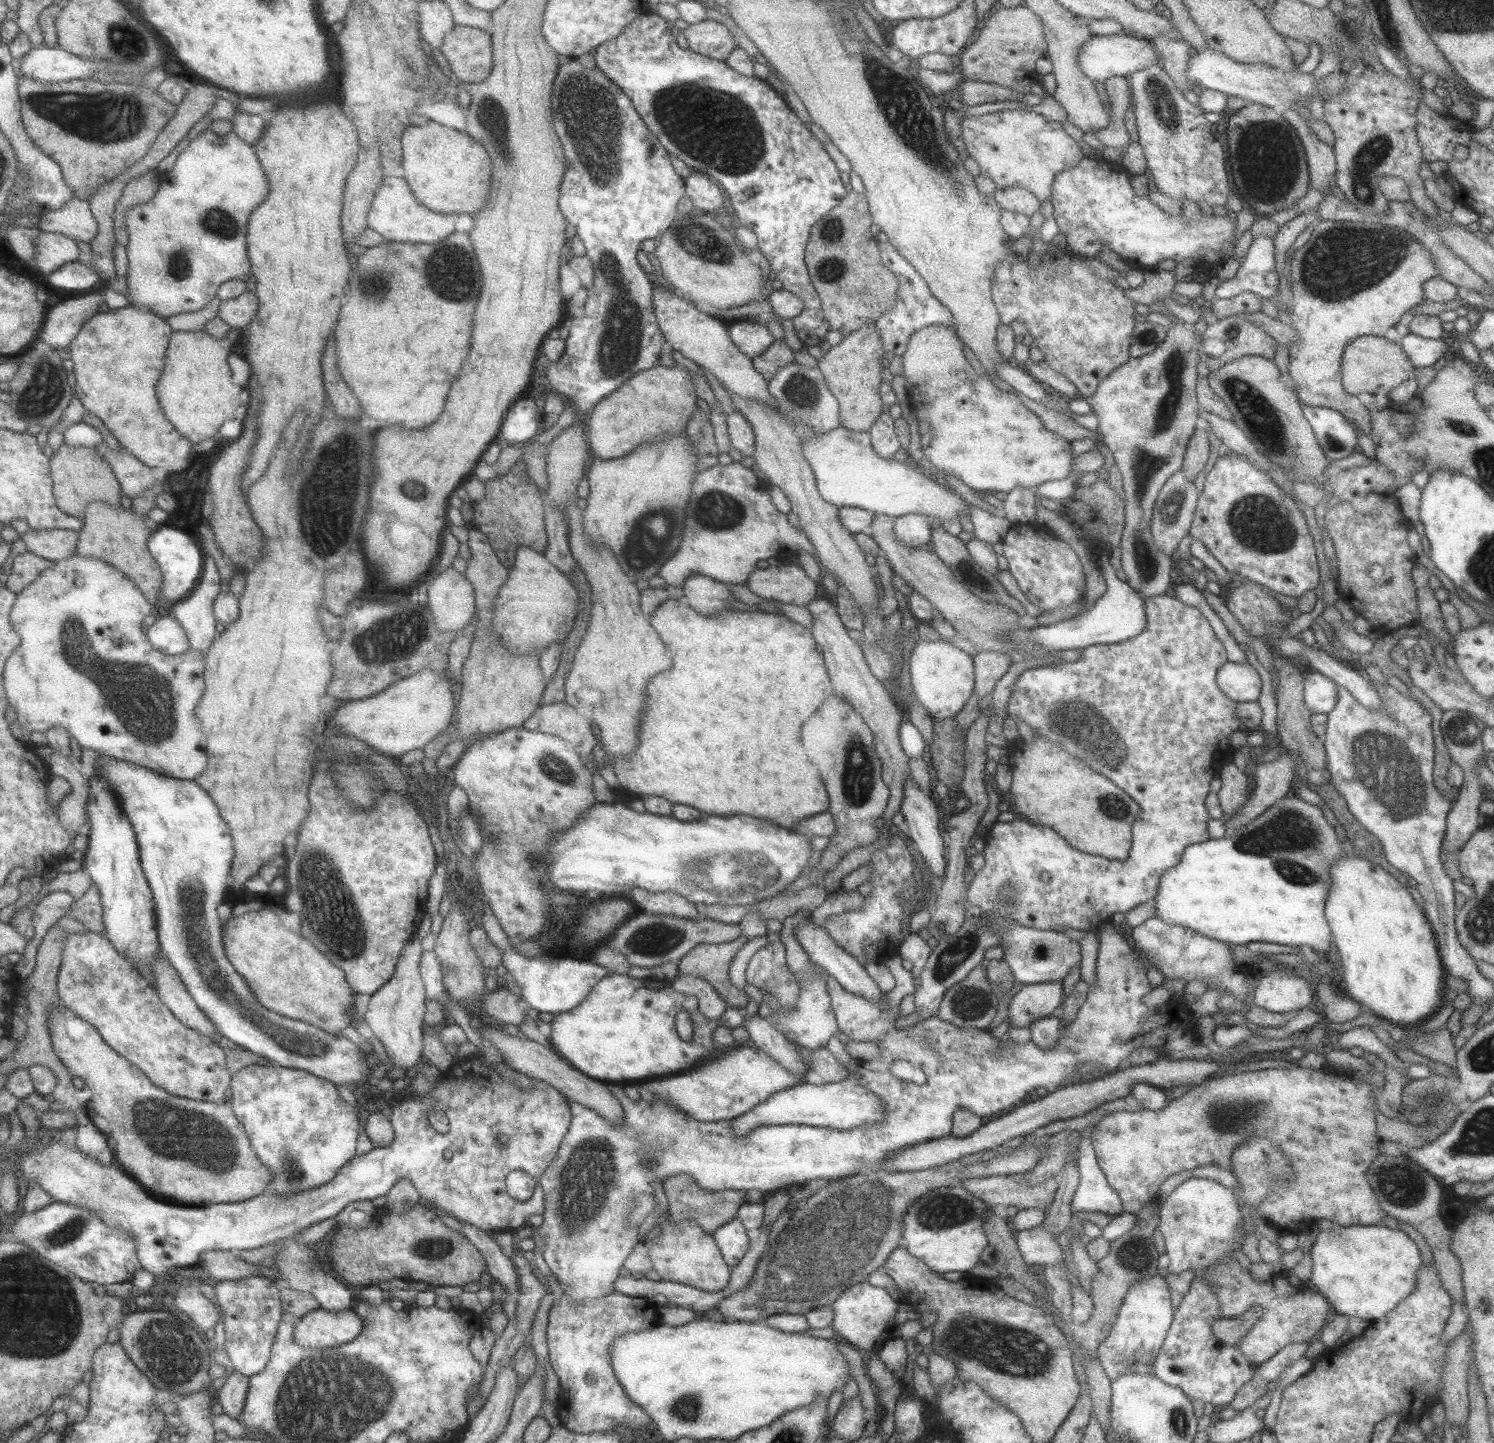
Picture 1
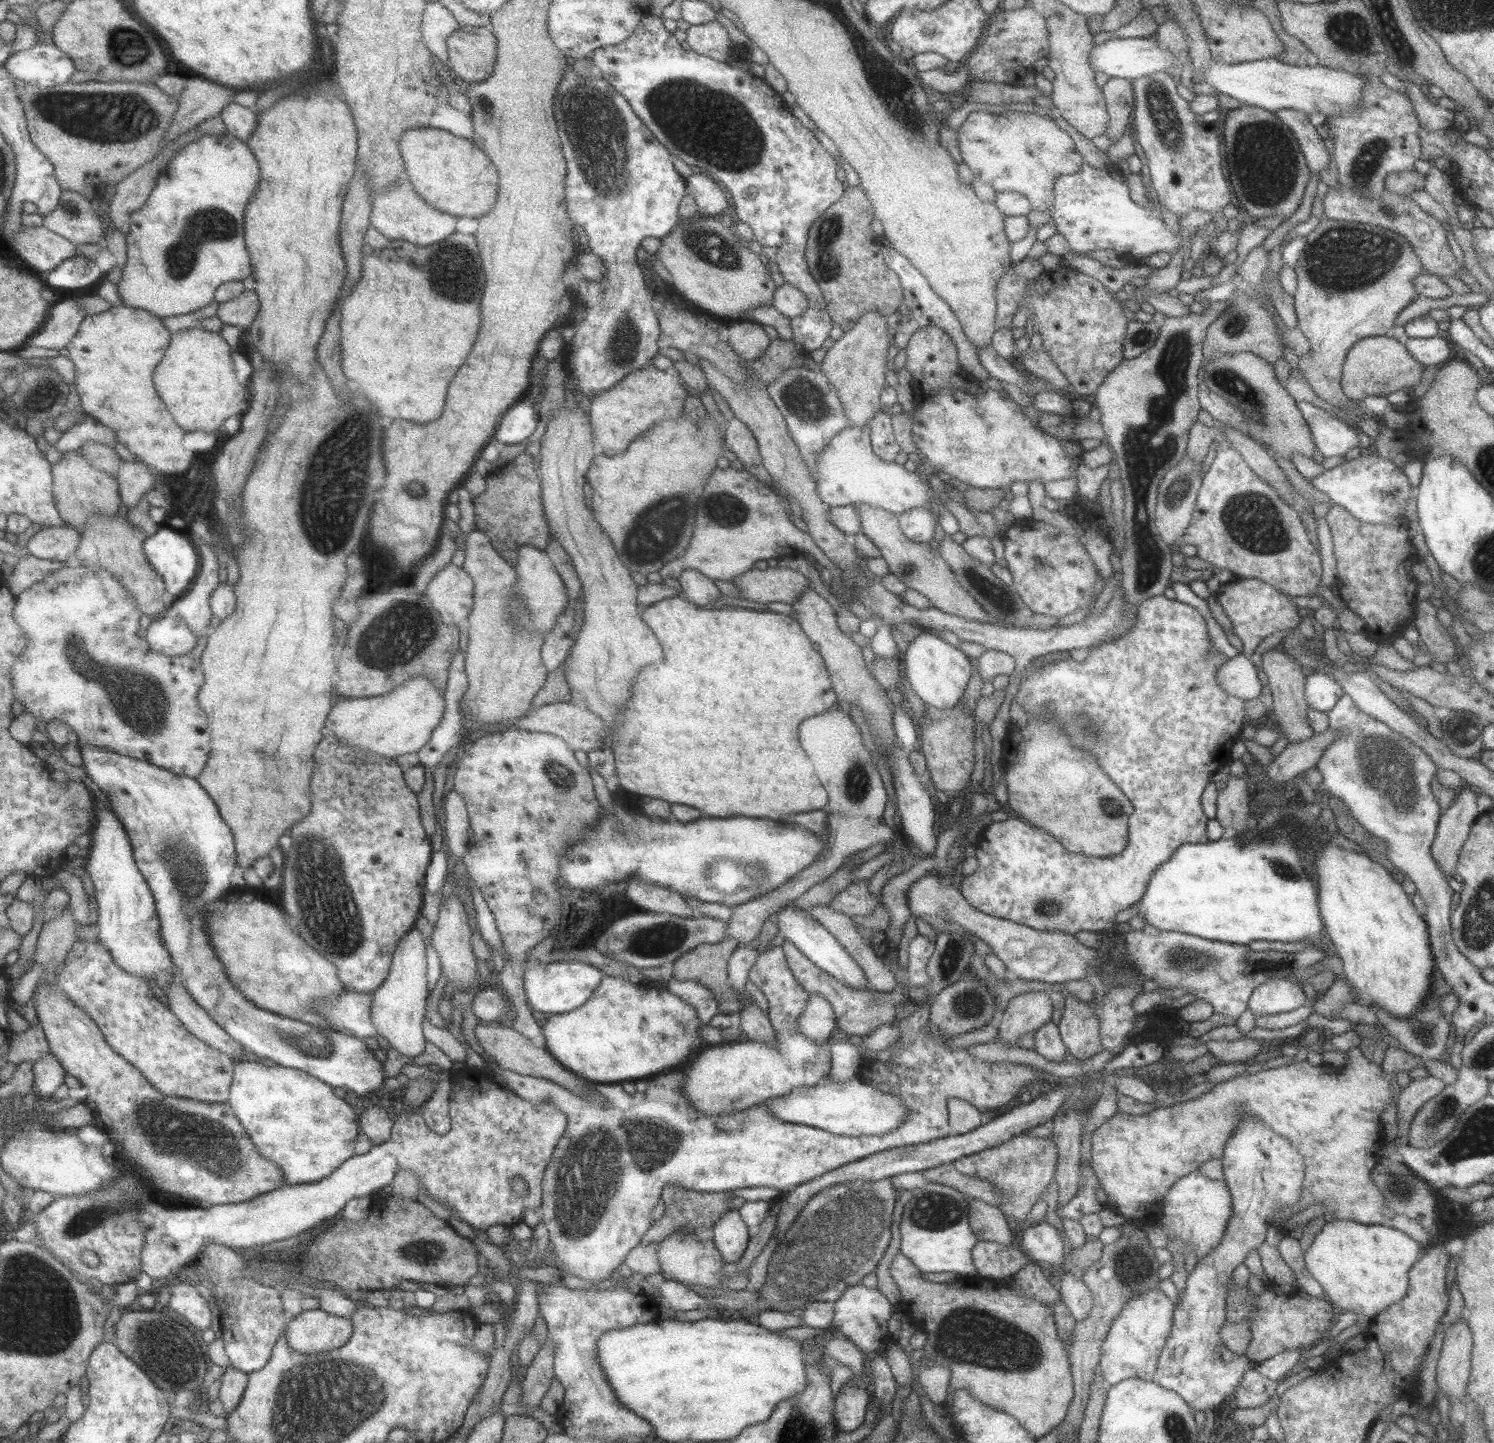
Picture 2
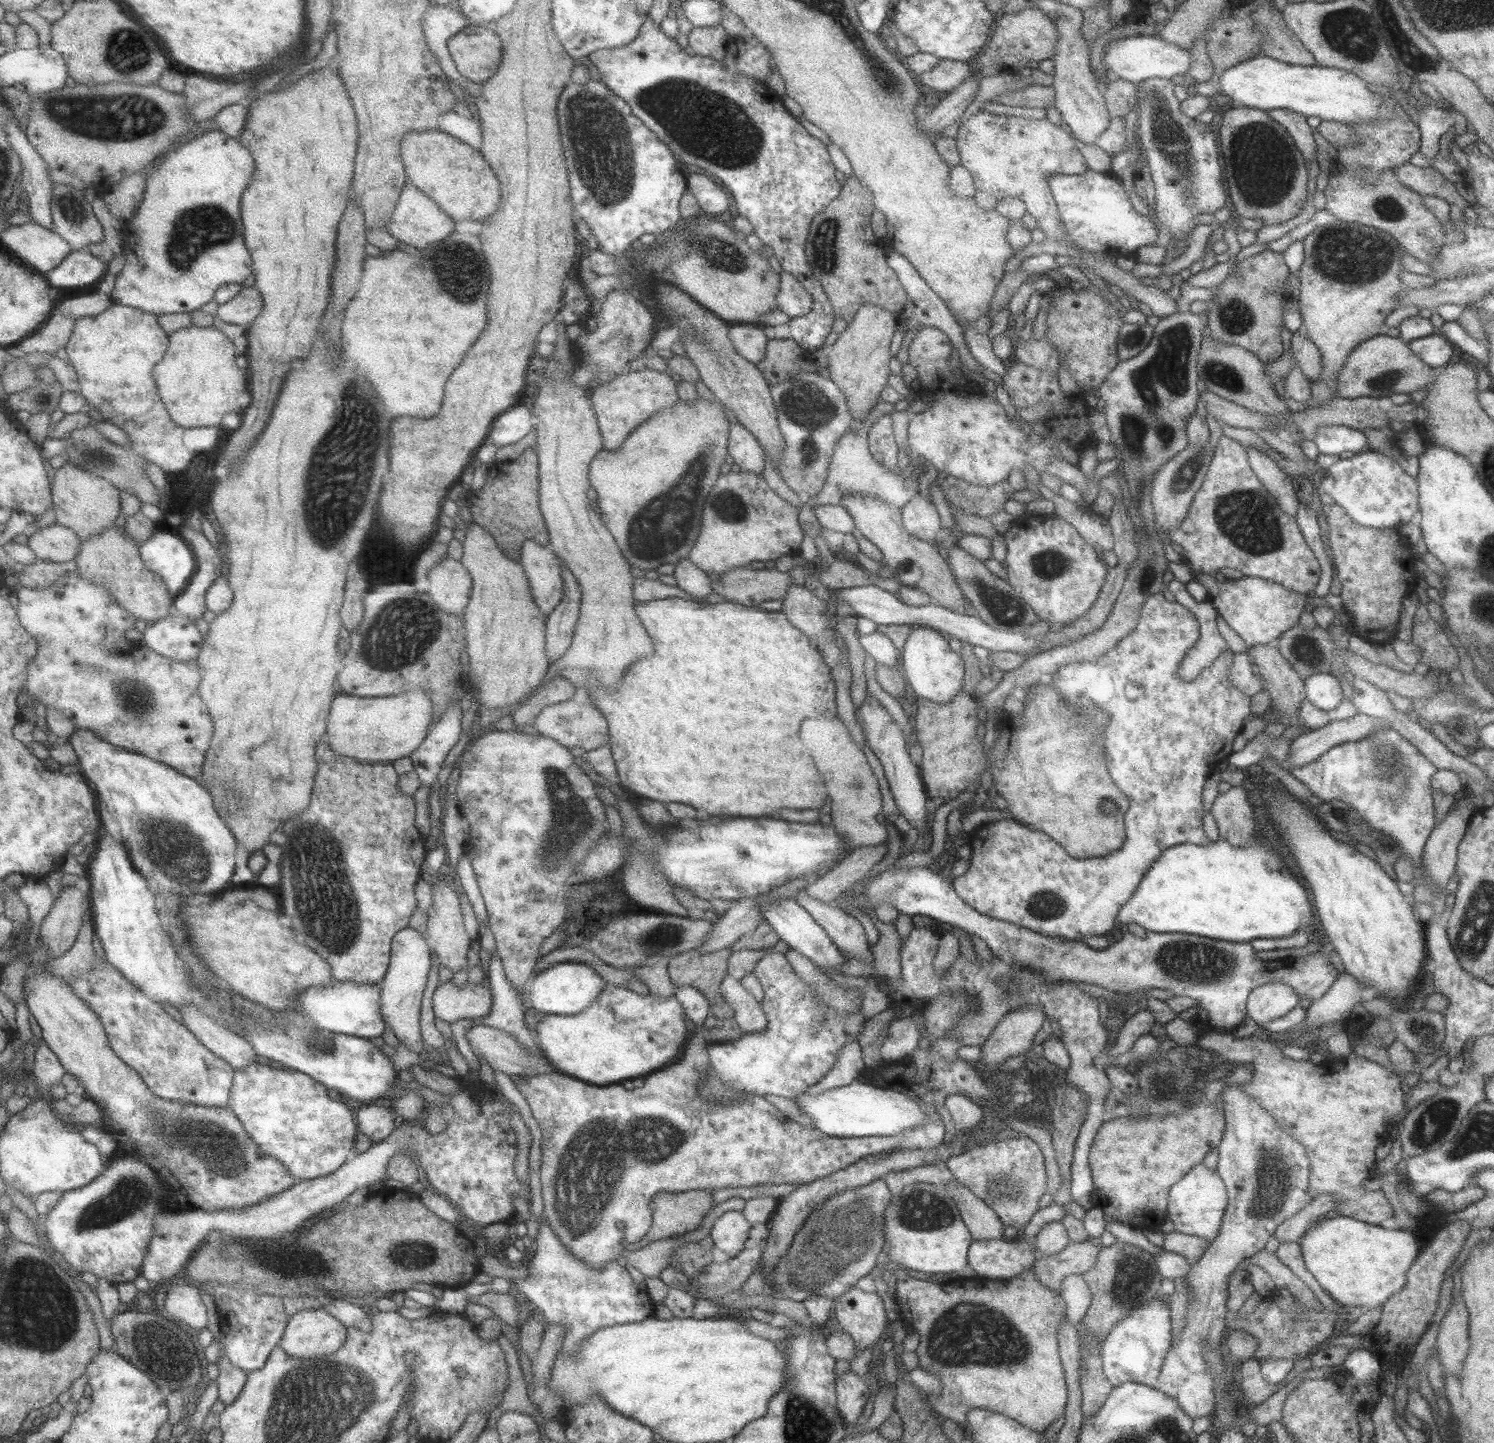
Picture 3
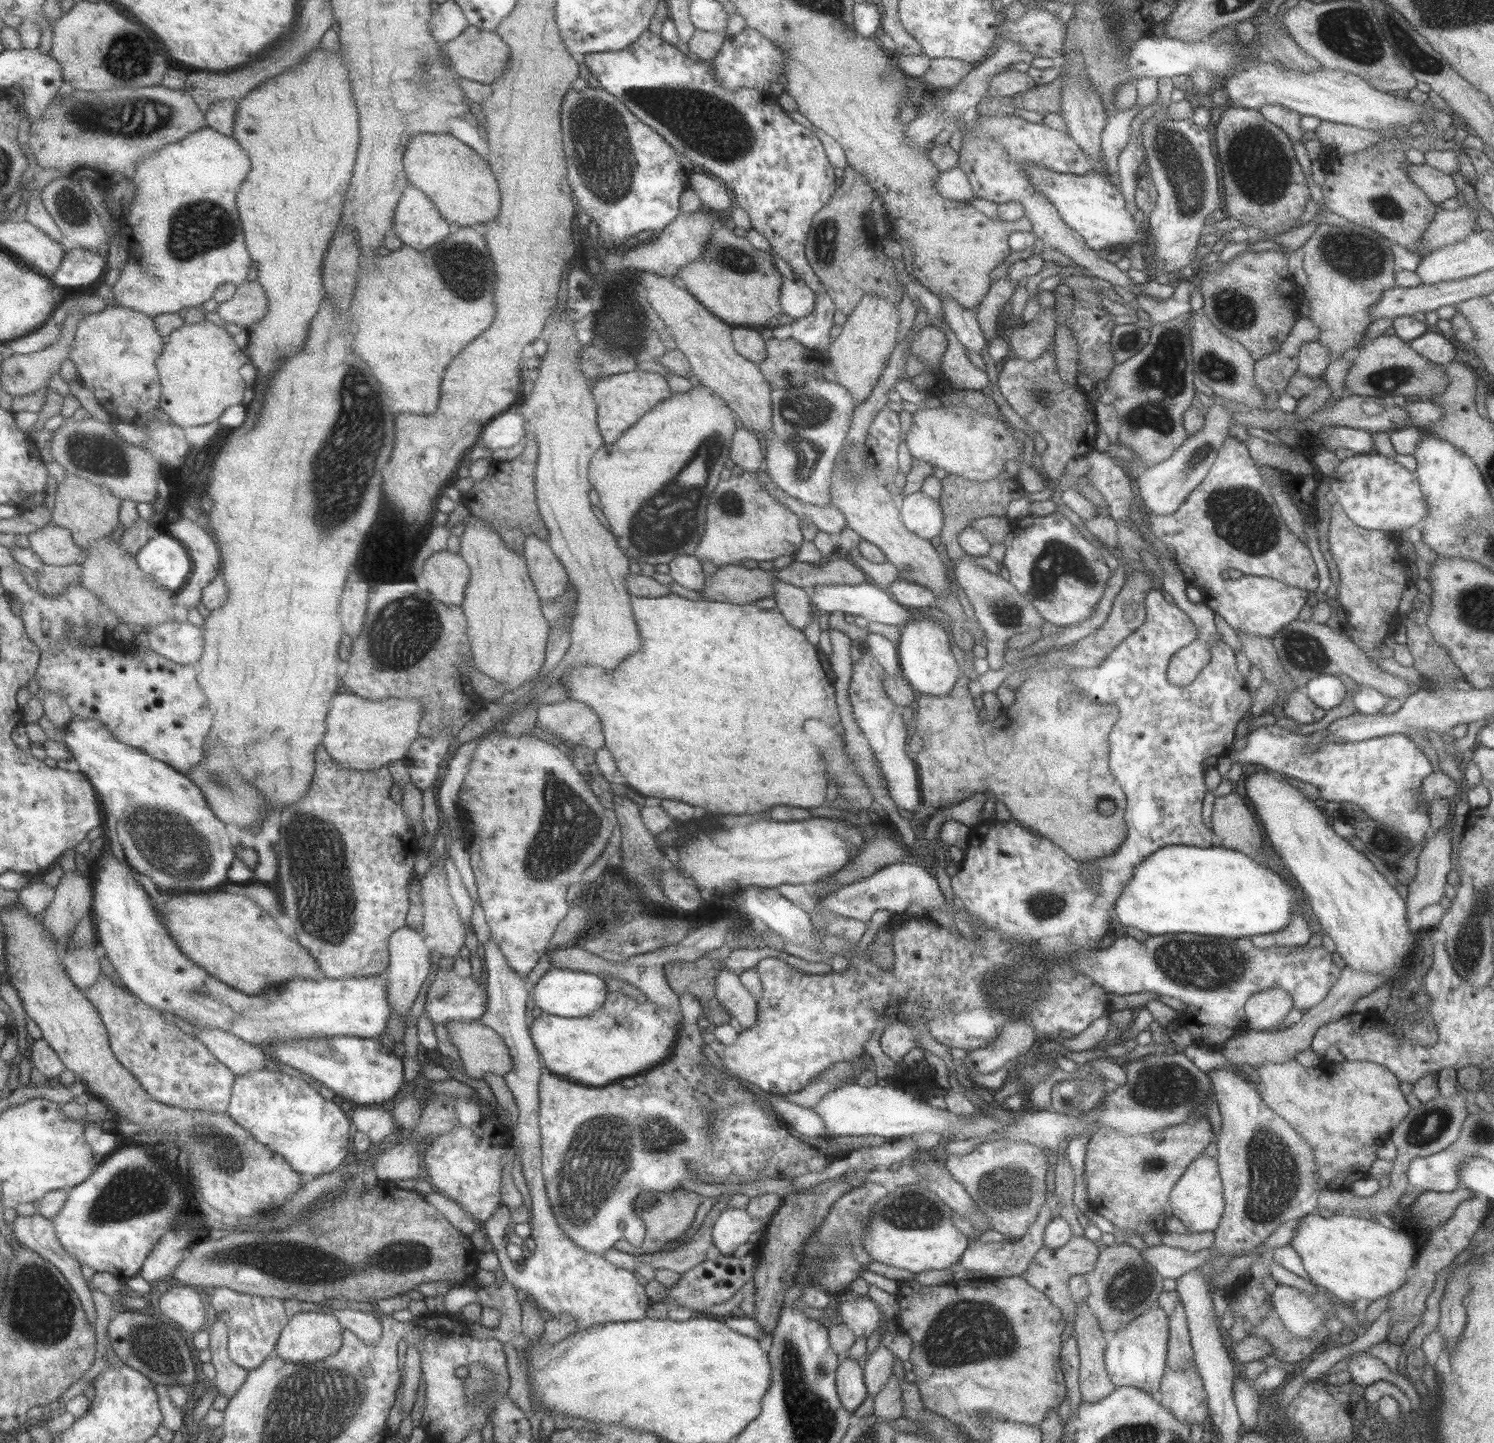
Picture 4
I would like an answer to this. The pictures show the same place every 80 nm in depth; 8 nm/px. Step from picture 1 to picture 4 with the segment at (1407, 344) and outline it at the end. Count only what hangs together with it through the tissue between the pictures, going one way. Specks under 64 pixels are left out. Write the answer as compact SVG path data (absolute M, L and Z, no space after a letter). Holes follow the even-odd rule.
M1425 331L1421 336L1417 336L1417 338L1410 340L1408 343L1423 358L1439 366L1445 366L1459 356L1459 350L1457 350L1459 348L1458 345L1441 333L1436 334Z

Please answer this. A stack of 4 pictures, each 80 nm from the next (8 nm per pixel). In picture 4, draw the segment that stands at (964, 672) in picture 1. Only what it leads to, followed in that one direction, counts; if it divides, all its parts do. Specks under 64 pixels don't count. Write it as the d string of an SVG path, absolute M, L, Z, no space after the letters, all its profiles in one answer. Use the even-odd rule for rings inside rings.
M921 615L914 619L903 626L896 644L901 676L920 693L931 696L946 695L955 680L962 675L951 653L951 638L947 630L933 622L932 618Z

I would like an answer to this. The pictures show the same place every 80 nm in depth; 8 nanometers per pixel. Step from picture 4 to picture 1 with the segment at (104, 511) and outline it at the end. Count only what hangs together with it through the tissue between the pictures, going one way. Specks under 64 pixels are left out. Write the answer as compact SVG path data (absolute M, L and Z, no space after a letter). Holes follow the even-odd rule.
M63 442L50 463L54 477L54 496L63 512L84 520L91 503L101 501L115 508L121 507L122 485L112 464L101 455L97 447L69 446Z

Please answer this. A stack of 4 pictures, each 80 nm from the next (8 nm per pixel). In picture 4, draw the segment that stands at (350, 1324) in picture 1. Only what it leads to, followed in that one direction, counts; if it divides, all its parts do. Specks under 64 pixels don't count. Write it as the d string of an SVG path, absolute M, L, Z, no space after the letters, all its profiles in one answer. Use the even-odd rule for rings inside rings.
M301 1312L296 1314L283 1329L276 1344L277 1354L287 1362L315 1362L334 1355L342 1346L342 1325L331 1313Z

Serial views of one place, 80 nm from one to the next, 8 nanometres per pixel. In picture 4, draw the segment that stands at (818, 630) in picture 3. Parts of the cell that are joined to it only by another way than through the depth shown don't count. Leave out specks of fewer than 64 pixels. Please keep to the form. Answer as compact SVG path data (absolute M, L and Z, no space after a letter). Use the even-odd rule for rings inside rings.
M775 581L772 584L772 597L782 617L791 628L802 631L802 628L811 622L807 589Z

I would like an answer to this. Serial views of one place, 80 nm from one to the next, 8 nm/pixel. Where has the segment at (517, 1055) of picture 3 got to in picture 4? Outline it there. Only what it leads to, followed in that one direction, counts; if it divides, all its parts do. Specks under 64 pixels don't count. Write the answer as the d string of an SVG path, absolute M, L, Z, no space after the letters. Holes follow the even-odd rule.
M452 1020L442 1024L447 1029L447 1036L453 1047L457 1049L461 1062L462 1071L470 1078L482 1079L483 1074L492 1072L503 1076L510 1069L510 1058L505 1044L499 1035L496 1035L491 1028L487 1028L481 1021Z

